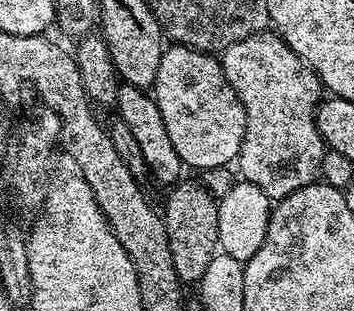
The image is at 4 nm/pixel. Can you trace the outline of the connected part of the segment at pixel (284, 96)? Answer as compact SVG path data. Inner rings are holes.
M269 30L254 31L252 36L235 42L235 46L227 46L219 59L223 74L245 111L245 137L235 161L240 179L244 183L259 186L259 190L263 190L263 194L267 194L273 202L295 194L295 190L303 186L318 183L321 163L327 151L325 139L317 129L317 110L323 99L321 79L301 61L291 46L287 46L287 42L283 42L281 36Z

